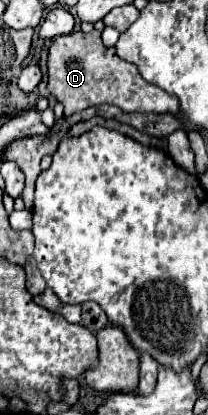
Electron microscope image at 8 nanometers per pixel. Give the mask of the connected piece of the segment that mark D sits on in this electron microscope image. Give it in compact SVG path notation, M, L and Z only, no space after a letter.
M100 31L60 35L52 41L48 53L48 91L64 107L64 117L94 105L112 104L124 113L172 113L180 109L174 95L144 81L138 67L118 57L116 47L104 47Z

